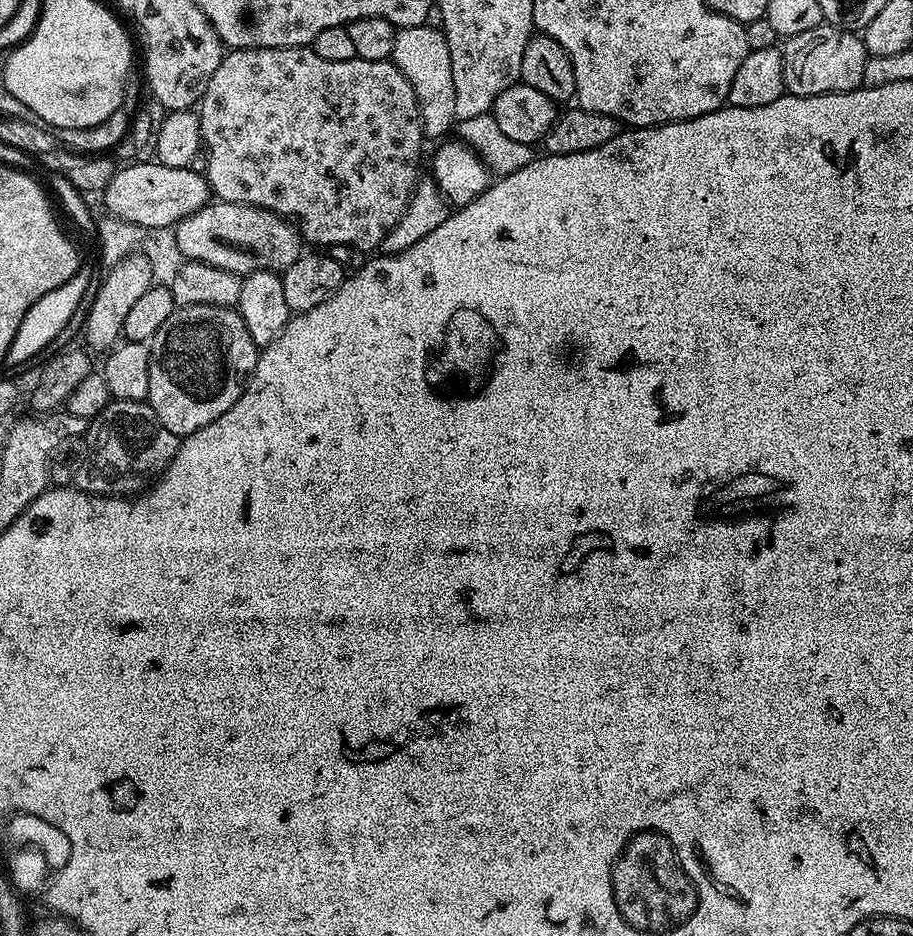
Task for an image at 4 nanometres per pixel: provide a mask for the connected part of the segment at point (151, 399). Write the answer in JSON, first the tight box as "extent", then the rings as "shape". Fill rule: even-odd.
{"extent":[146,304,258,438],"shape":[[[185,304],[162,322],[162,330],[150,341],[150,394],[146,403],[158,414],[158,422],[177,438],[183,438],[210,426],[214,418],[222,418],[244,392],[256,365],[258,349],[235,307]]]}

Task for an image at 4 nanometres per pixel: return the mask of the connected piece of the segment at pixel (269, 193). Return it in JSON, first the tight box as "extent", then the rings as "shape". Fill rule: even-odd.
{"extent":[198,46,426,253],"shape":[[[310,46],[302,48],[238,48],[228,50],[225,51],[224,57],[220,59],[218,70],[214,70],[214,74],[206,86],[204,95],[200,97],[198,115],[200,117],[200,129],[202,130],[202,144],[206,149],[206,156],[208,152],[208,168],[206,167],[206,175],[208,177],[208,187],[211,195],[215,197],[217,201],[225,200],[226,202],[234,202],[235,204],[265,208],[274,214],[285,217],[298,225],[301,237],[303,237],[307,243],[308,240],[312,243],[309,245],[319,246],[324,250],[333,248],[334,246],[350,246],[357,253],[368,251],[368,253],[371,253],[373,250],[379,249],[380,243],[386,238],[386,234],[400,221],[400,215],[408,209],[408,200],[412,197],[412,191],[414,191],[418,183],[416,171],[420,168],[420,147],[424,144],[426,133],[424,131],[424,124],[420,120],[420,107],[418,106],[418,98],[414,94],[414,86],[410,86],[406,74],[402,74],[402,70],[398,70],[398,66],[392,63],[391,59],[361,60],[357,58],[347,60],[346,62],[329,62],[327,58],[318,58],[318,54],[314,54],[314,50]]]}

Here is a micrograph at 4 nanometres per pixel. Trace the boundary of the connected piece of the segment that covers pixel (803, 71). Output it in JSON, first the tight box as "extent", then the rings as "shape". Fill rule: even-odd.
{"extent":[783,22,869,96],"shape":[[[825,22],[814,30],[805,30],[783,41],[784,86],[789,96],[825,96],[853,92],[864,82],[869,54],[863,39],[855,32],[834,28]]]}

